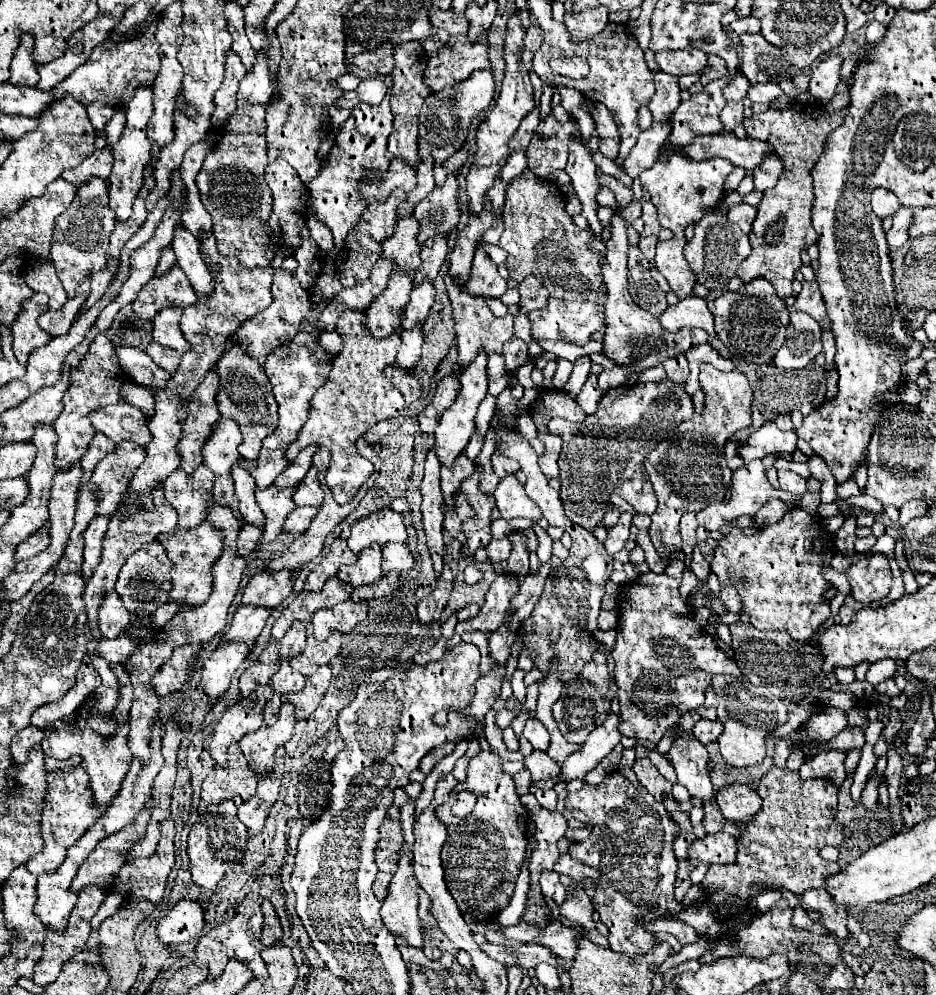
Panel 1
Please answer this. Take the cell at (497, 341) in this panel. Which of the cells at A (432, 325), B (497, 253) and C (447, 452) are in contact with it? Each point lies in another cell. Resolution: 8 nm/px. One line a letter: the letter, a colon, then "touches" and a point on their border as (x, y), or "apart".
A: touches (450, 303)
B: apart
C: touches (474, 358)

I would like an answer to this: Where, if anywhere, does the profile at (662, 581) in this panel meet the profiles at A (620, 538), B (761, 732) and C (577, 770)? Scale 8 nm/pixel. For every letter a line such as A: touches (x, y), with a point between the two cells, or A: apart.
A: apart
B: touches (725, 674)
C: touches (618, 724)

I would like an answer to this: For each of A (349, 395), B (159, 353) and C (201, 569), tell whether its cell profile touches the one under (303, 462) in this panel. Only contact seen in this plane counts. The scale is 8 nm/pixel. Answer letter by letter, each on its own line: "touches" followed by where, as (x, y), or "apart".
A: touches (302, 449)
B: apart
C: apart

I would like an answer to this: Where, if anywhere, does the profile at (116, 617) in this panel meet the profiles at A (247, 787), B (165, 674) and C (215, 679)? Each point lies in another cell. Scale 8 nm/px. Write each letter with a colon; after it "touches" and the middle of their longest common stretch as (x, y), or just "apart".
A: apart
B: apart
C: apart

